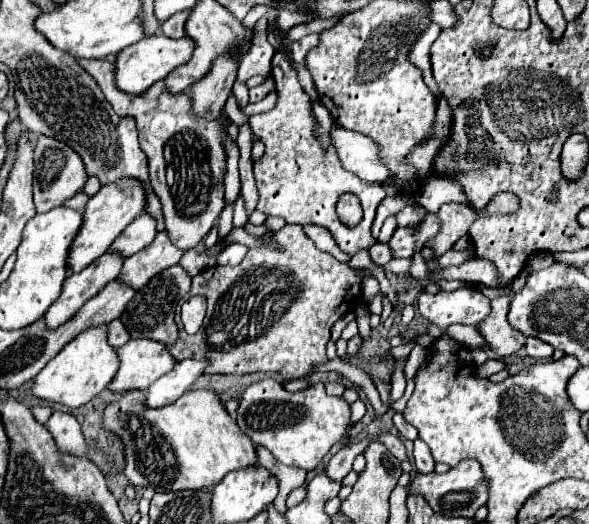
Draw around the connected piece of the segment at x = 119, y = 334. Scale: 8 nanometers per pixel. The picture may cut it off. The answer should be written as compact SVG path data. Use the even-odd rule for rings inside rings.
M113 319L109 325L107 325L107 341L111 343L111 347L119 349L123 347L127 341L129 341L129 333L127 329L123 327L123 323L119 319Z

